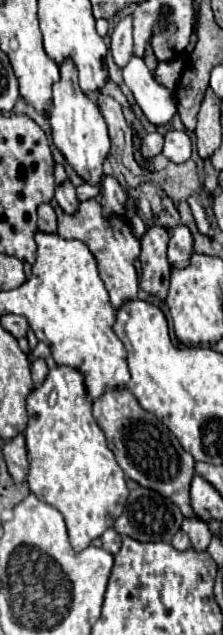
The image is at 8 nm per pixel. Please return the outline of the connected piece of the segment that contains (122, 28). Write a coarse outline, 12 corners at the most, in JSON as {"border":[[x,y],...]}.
{"border":[[124,16],[110,38],[114,62],[132,58],[132,16]]}

